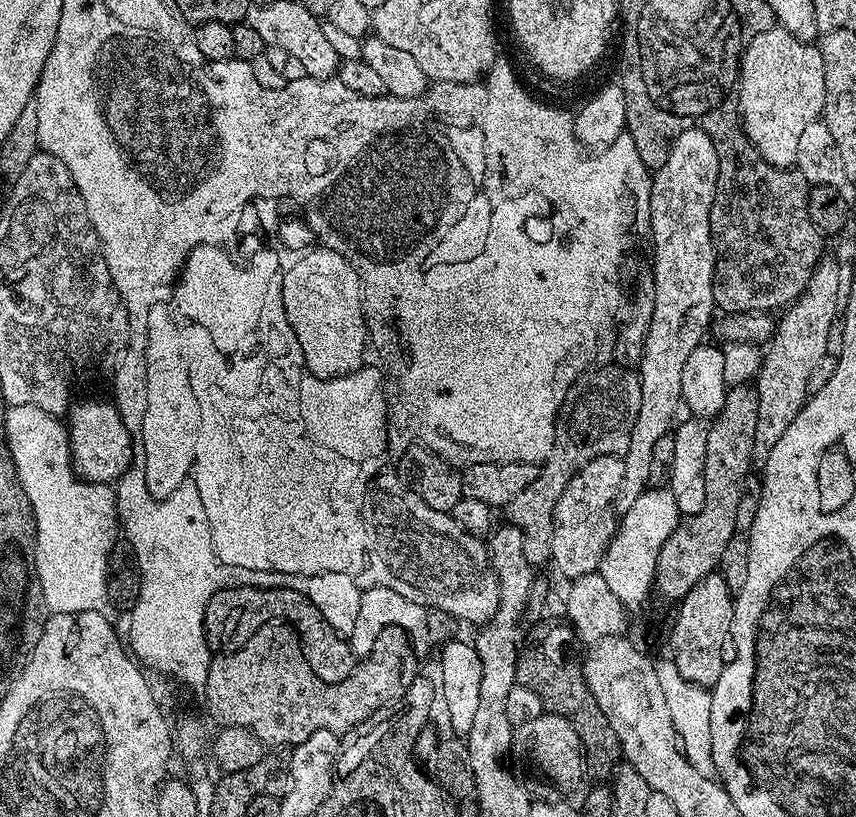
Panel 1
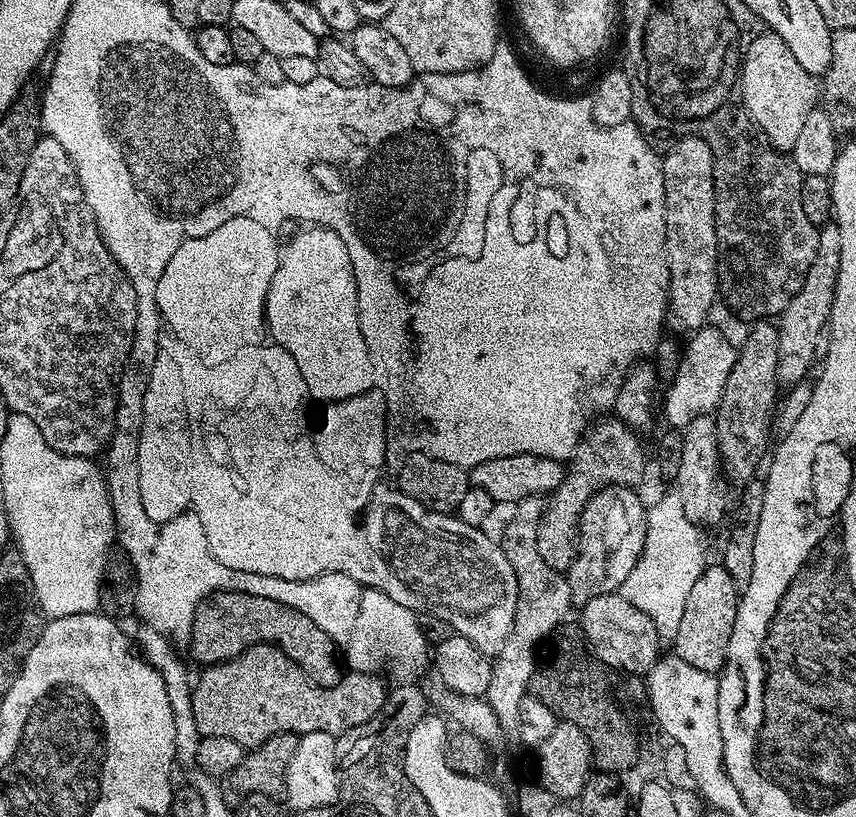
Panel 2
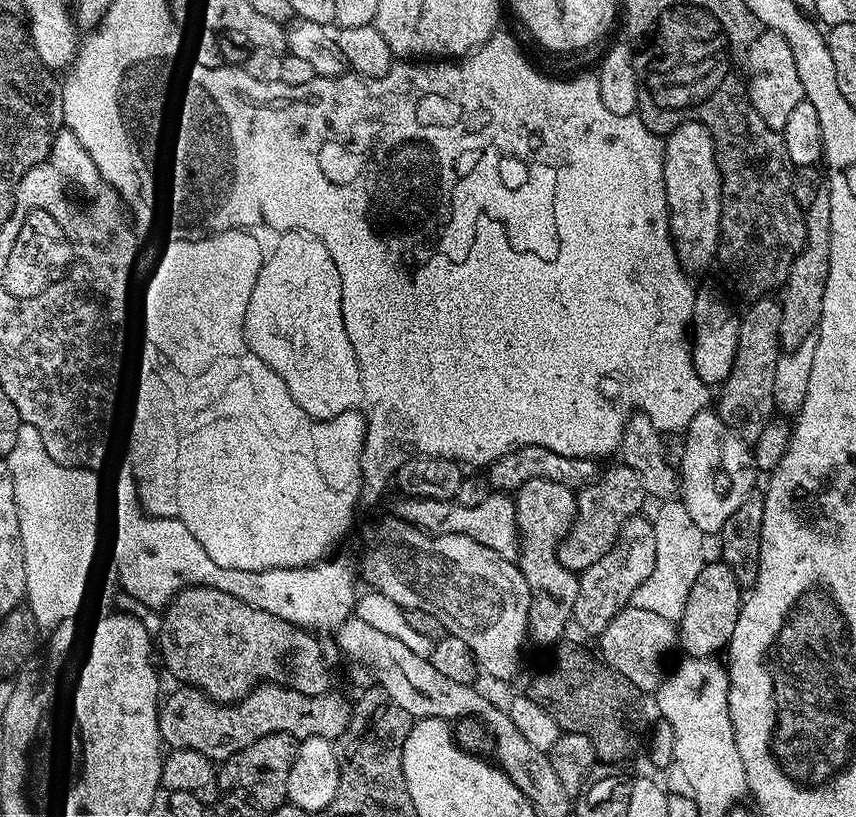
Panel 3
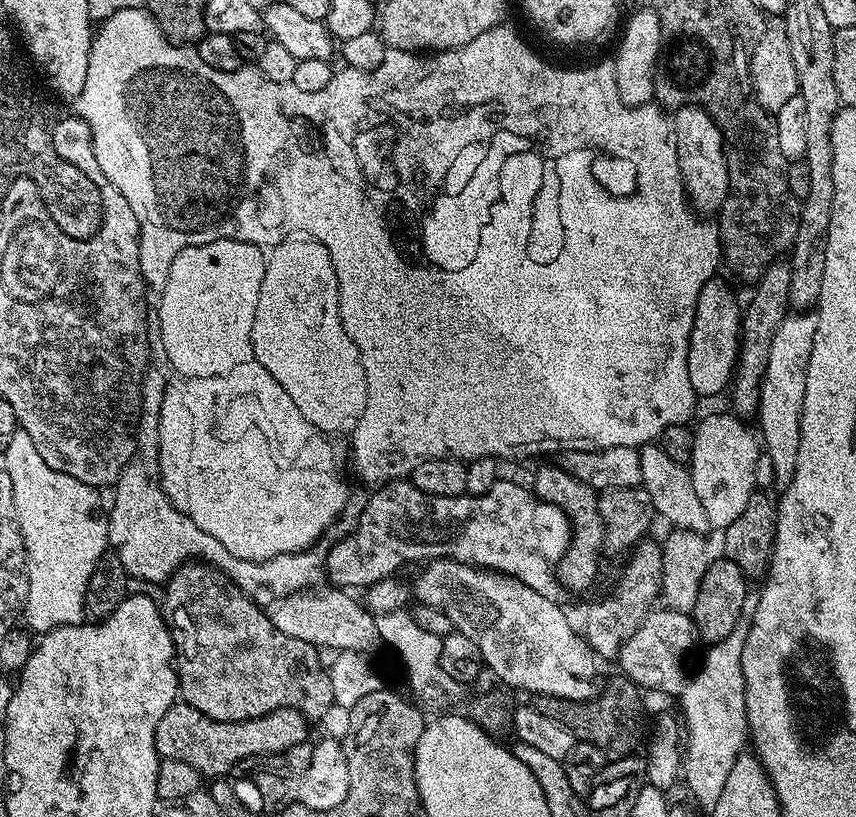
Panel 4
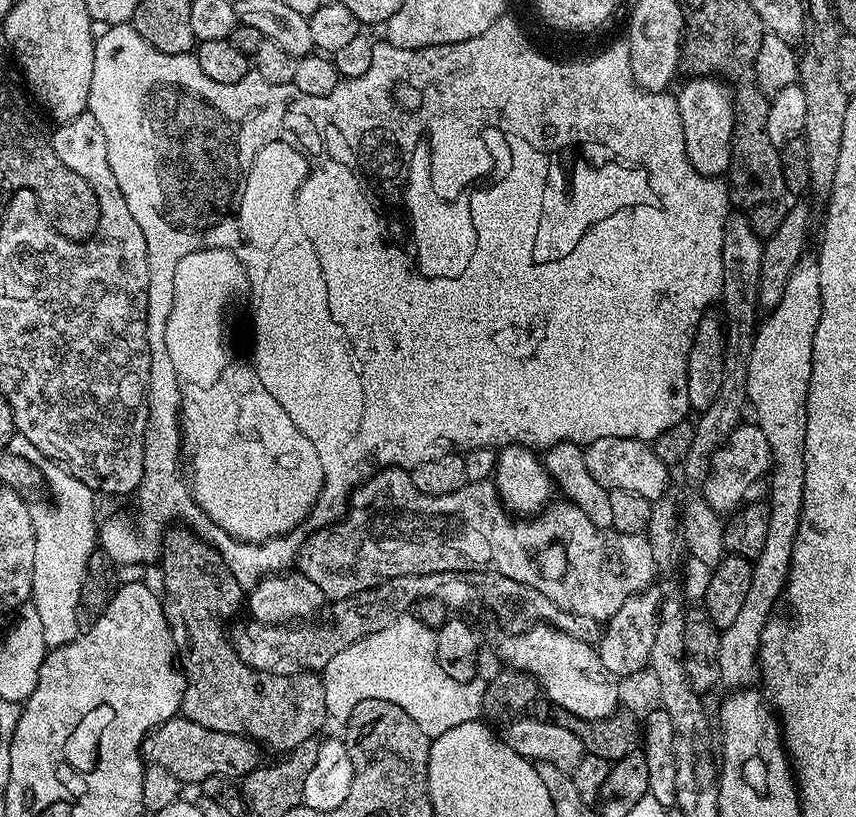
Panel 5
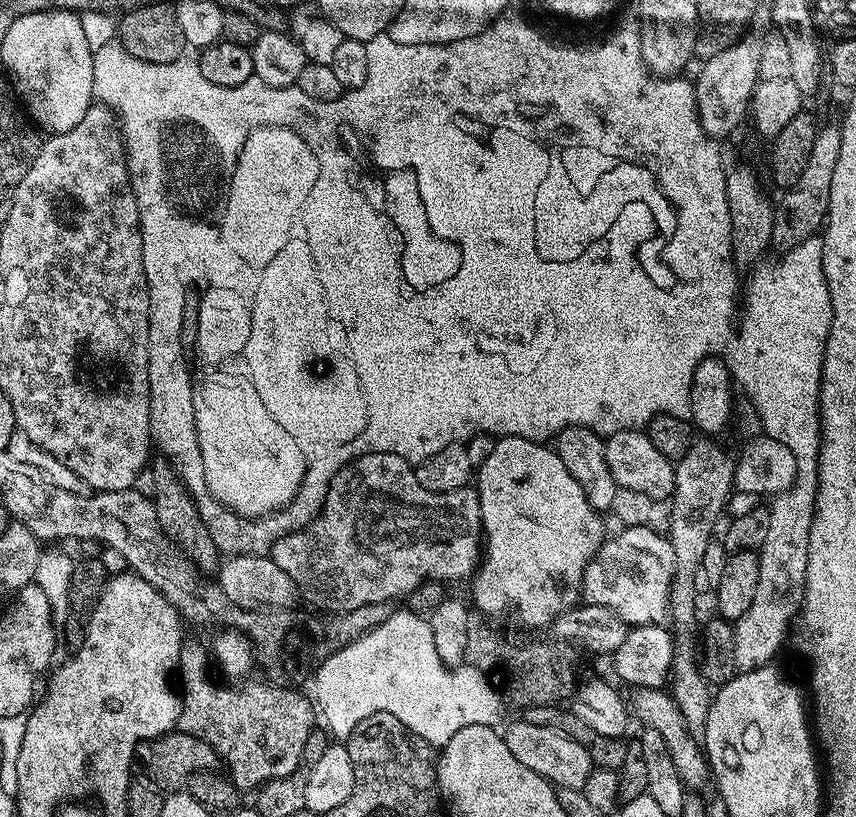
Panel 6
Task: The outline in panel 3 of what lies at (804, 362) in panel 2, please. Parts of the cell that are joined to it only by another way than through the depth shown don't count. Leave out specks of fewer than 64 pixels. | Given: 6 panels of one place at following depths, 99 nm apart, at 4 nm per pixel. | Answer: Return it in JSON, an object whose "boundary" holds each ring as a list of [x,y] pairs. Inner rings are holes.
{"boundary":[[[820,187],[813,204],[804,209],[806,242],[804,251],[794,258],[790,266],[788,283],[782,289],[782,330],[780,342],[785,349],[791,350],[815,333],[822,314],[822,294],[826,290],[826,278],[830,270],[830,194],[827,187]]]}

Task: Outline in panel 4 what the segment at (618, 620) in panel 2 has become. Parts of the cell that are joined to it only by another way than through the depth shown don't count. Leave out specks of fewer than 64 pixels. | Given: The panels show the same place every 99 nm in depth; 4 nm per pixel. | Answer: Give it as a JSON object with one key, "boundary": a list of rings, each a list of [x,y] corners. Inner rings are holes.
{"boundary":[[[665,606],[657,607],[644,617],[638,630],[634,630],[634,634],[630,634],[630,638],[626,638],[621,646],[618,657],[620,668],[624,671],[621,673],[641,690],[649,688],[652,692],[679,697],[681,690],[686,687],[684,663],[695,644],[698,644],[696,626],[689,613],[676,612]]]}

